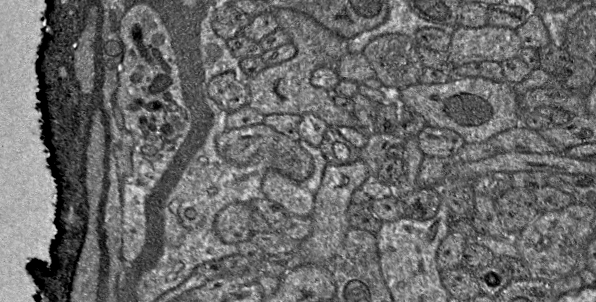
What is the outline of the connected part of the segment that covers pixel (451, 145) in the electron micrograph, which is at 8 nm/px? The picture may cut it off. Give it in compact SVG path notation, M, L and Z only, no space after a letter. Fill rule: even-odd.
M426 125L416 136L425 156L457 157L464 139L450 129Z

